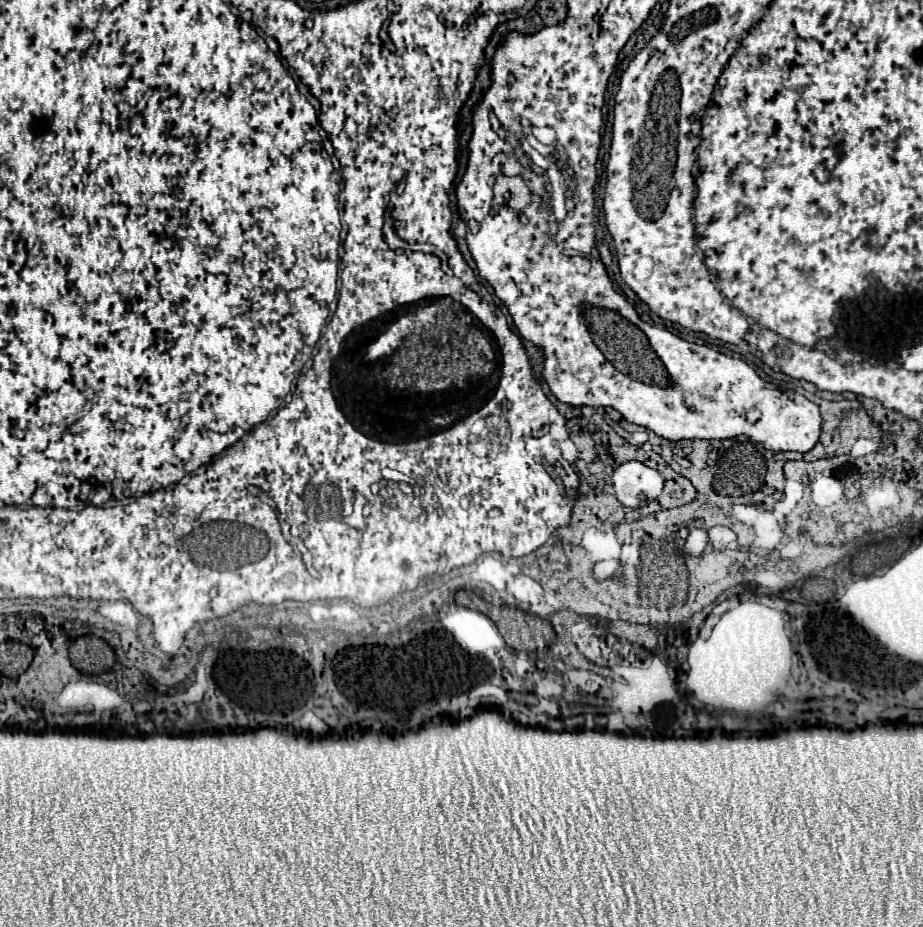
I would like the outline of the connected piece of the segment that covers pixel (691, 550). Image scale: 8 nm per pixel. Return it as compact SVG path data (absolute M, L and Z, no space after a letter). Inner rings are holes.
M694 529L684 545L684 553L686 555L700 555L704 551L704 547L708 545L708 535L702 529Z

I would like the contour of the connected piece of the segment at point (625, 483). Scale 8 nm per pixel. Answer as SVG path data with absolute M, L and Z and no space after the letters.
M628 461L614 469L612 475L614 495L624 507L638 507L642 499L656 499L662 493L664 479L656 469L640 461Z

